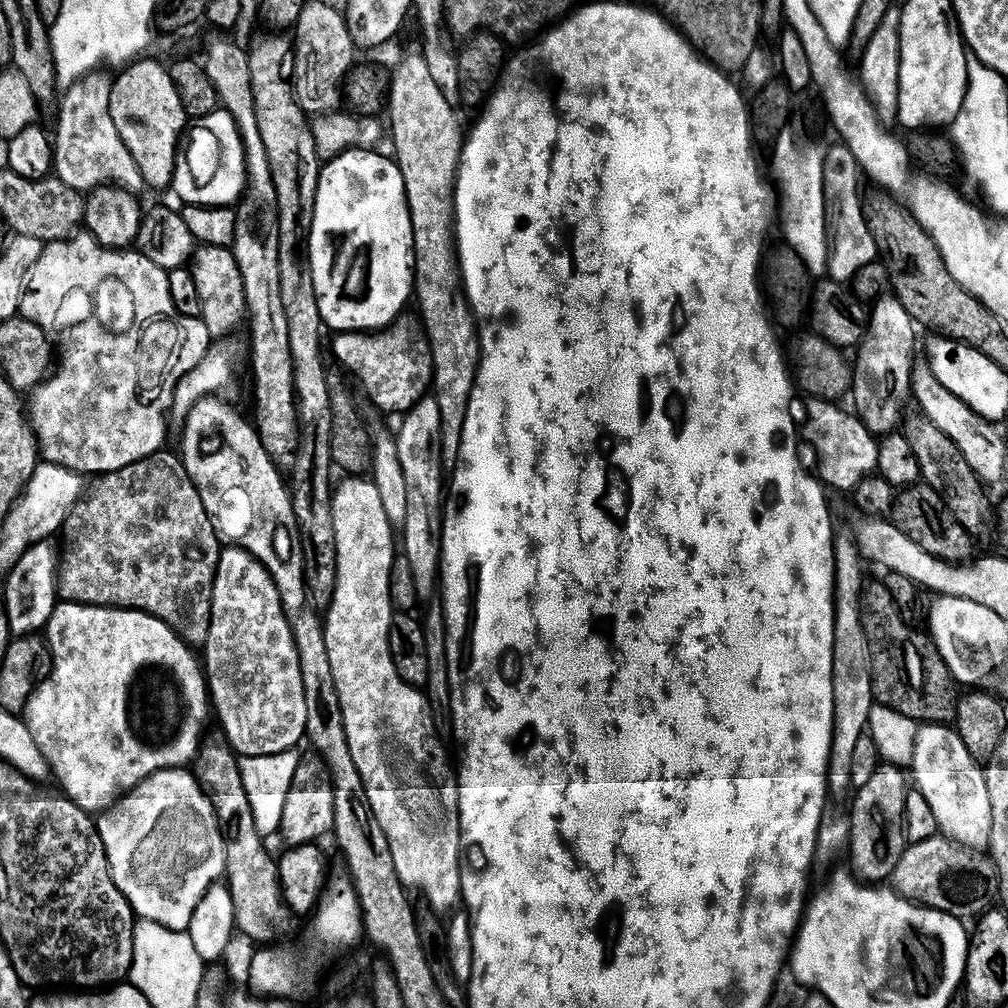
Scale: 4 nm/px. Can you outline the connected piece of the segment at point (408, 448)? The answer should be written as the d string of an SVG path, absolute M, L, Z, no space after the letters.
M425 398L403 417L404 425L400 433L395 433L398 458L402 462L402 474L406 482L406 522L402 529L402 554L410 562L410 570L414 574L416 595L421 601L428 600L432 595L437 595L438 581L440 579L440 537L444 531L444 505L446 503L446 465L444 454L440 447L440 411L438 402L434 398Z

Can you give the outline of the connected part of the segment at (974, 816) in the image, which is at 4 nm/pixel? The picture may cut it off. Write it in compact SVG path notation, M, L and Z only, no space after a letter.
M928 724L919 729L910 772L916 775L915 787L925 796L931 819L953 844L976 850L992 843L992 811L988 777L981 761L966 750L955 727Z

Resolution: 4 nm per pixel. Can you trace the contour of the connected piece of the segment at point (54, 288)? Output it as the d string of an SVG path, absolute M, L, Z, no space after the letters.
M82 230L82 238L76 237L76 244L68 246L53 246L51 242L43 245L40 257L25 276L20 293L19 315L37 329L43 324L52 322L52 308L58 302L58 296L62 296L72 286L86 286L84 280L88 278L90 286L96 284L104 276L118 274L118 268L130 268L130 284L134 294L140 298L140 302L146 302L146 316L154 316L160 312L175 310L174 302L170 298L170 282L168 272L159 268L150 258L142 252L134 250L134 258L114 258L114 254L106 254L106 247L98 250L99 241L87 230Z

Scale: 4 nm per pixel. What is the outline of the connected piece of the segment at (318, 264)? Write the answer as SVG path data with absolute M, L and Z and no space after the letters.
M376 150L344 152L320 169L306 255L323 327L333 328L336 334L368 332L387 325L401 315L400 307L407 302L408 296L410 300L414 292L416 247L406 186L395 159L388 157L387 160L378 153Z

